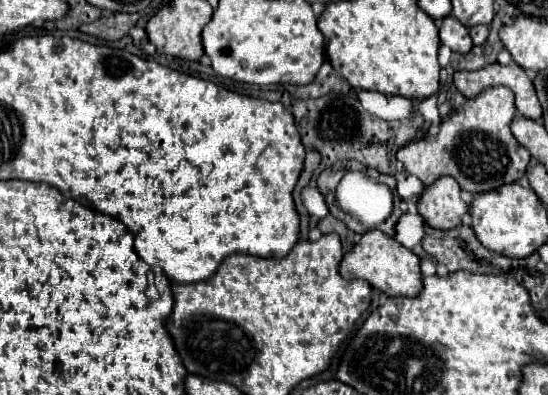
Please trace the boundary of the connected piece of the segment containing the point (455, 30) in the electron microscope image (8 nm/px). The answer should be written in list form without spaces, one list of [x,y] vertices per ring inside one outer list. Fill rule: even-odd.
[[[446,16],[442,20],[440,40],[442,40],[442,44],[450,46],[454,52],[460,52],[460,54],[468,54],[472,50],[472,46],[474,46],[468,28],[462,26],[458,20],[454,20],[452,16]]]

